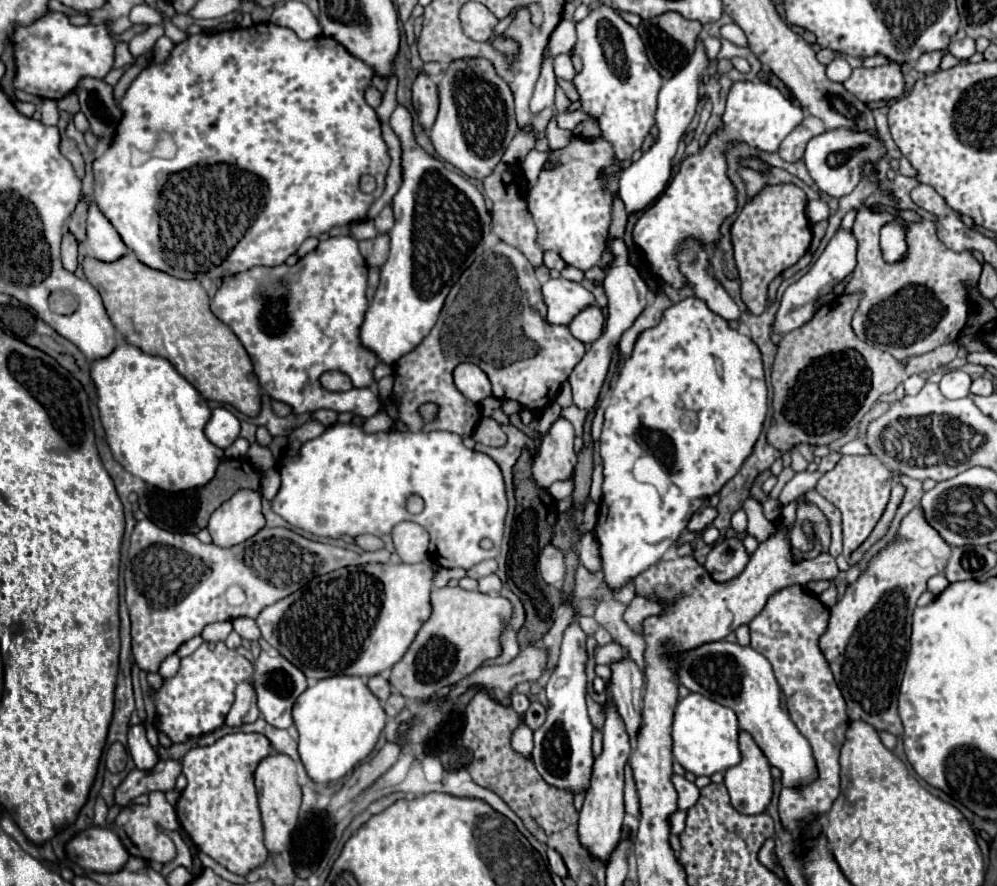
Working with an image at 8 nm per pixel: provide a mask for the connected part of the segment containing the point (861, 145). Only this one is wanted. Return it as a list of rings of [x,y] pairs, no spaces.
[[[835,128],[809,140],[803,162],[807,164],[809,174],[821,192],[835,198],[843,198],[863,178],[863,164],[881,162],[885,152],[887,150],[877,128],[871,132],[851,132],[851,128]]]

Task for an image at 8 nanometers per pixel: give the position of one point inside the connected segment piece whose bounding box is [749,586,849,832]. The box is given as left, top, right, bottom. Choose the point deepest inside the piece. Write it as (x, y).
(786, 631)

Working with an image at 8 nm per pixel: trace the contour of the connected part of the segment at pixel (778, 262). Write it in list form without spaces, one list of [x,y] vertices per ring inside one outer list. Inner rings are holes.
[[[793,184],[763,188],[747,202],[731,226],[731,242],[735,264],[741,276],[741,298],[753,314],[761,314],[767,306],[767,286],[783,270],[793,266],[811,244],[811,224],[805,216],[805,192]]]

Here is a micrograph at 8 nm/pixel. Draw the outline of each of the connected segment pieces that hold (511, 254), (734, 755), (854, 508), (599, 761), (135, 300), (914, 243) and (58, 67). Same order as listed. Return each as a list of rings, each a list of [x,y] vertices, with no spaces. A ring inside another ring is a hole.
[[[497,242],[481,264],[473,264],[461,274],[433,330],[419,346],[395,362],[393,398],[399,406],[399,418],[411,432],[451,430],[465,438],[471,436],[481,414],[453,384],[453,368],[459,362],[479,364],[491,380],[493,396],[499,396],[499,400],[517,400],[537,412],[553,402],[561,382],[569,378],[583,354],[583,342],[575,340],[567,326],[547,324],[541,284],[533,264],[517,248]],[[527,352],[535,354],[527,356]],[[427,402],[439,406],[433,422],[423,422],[419,414],[419,406]]]
[[[689,694],[679,700],[673,720],[673,756],[675,760],[695,776],[711,776],[715,772],[725,772],[727,768],[739,764],[739,724],[731,708],[721,706],[701,694]]]
[[[841,456],[839,464],[823,474],[817,482],[817,492],[827,498],[833,506],[841,510],[843,516],[843,554],[849,558],[855,548],[859,548],[875,524],[879,522],[883,508],[887,506],[891,494],[891,472],[873,456]]]
[[[611,696],[603,704],[605,708],[605,724],[603,724],[603,752],[595,758],[593,770],[591,770],[591,788],[585,794],[585,802],[579,816],[579,838],[583,846],[591,852],[593,858],[601,858],[607,862],[609,854],[617,846],[621,838],[621,826],[623,826],[623,768],[627,764],[627,756],[631,754],[631,740],[627,736],[623,718],[619,716],[615,702]]]
[[[133,252],[125,254],[117,262],[101,262],[95,258],[85,258],[83,270],[87,280],[97,288],[97,292],[103,298],[103,304],[107,308],[107,314],[117,328],[117,332],[131,342],[133,346],[141,348],[147,354],[163,356],[169,360],[179,374],[183,374],[205,400],[217,400],[223,404],[231,404],[241,414],[253,418],[261,410],[261,396],[259,396],[259,380],[253,372],[251,358],[247,350],[243,348],[241,340],[235,336],[235,332],[223,324],[219,318],[213,316],[209,310],[209,296],[205,288],[197,280],[179,280],[175,276],[169,276],[165,272],[153,270],[145,266]]]
[[[871,208],[859,210],[853,222],[853,236],[857,240],[857,266],[851,274],[849,284],[845,286],[845,294],[857,294],[861,292],[863,298],[859,302],[859,308],[853,316],[851,328],[859,340],[885,350],[893,354],[897,360],[909,358],[909,356],[919,356],[925,352],[935,350],[941,344],[955,342],[965,328],[967,322],[967,286],[975,286],[979,276],[981,276],[981,262],[971,254],[971,252],[955,252],[947,248],[939,238],[935,224],[931,220],[919,220],[919,222],[905,222],[905,236],[907,236],[907,256],[903,260],[897,260],[895,264],[887,264],[881,254],[879,246],[879,232],[883,224],[889,224],[897,220],[897,216],[889,212],[875,212]]]
[[[49,12],[45,18],[37,20],[31,26],[15,30],[15,88],[21,88],[29,94],[59,100],[75,90],[81,78],[105,78],[113,68],[115,44],[105,26],[73,26],[65,14]]]

